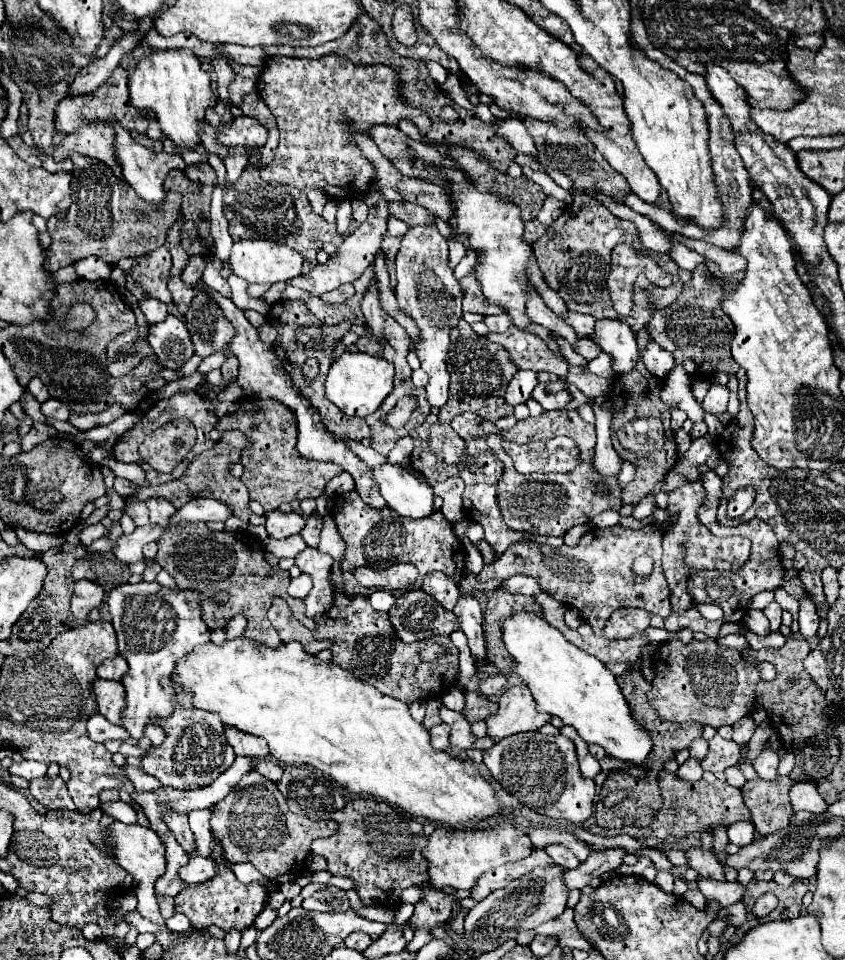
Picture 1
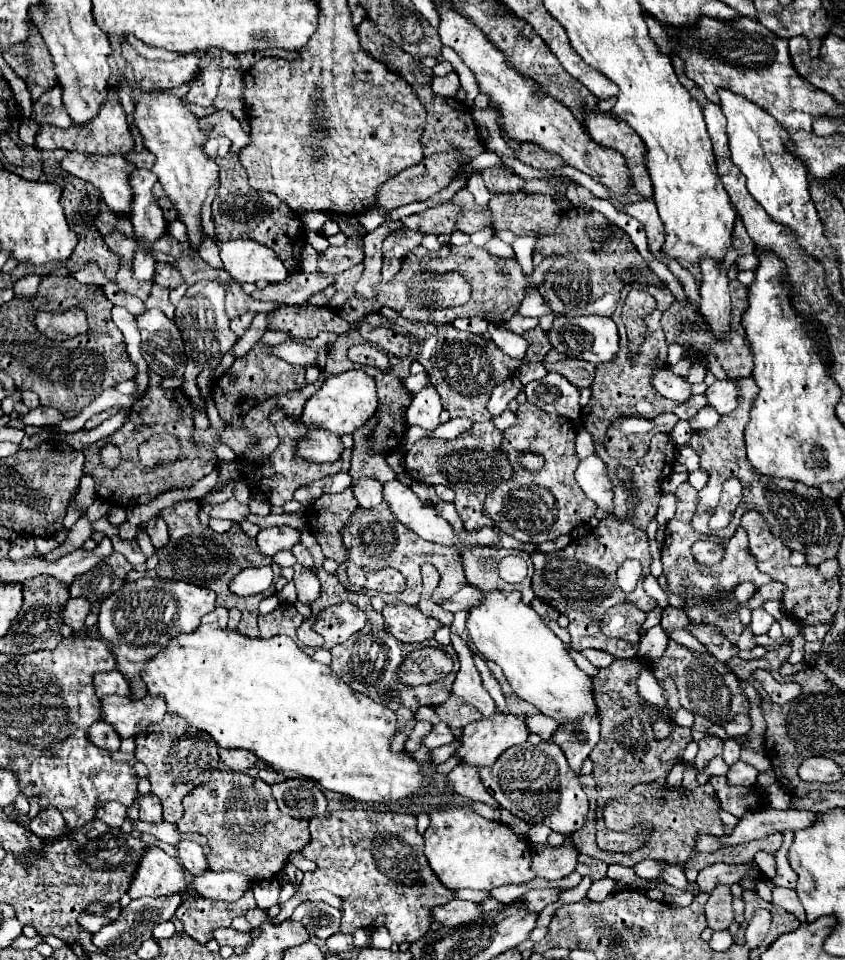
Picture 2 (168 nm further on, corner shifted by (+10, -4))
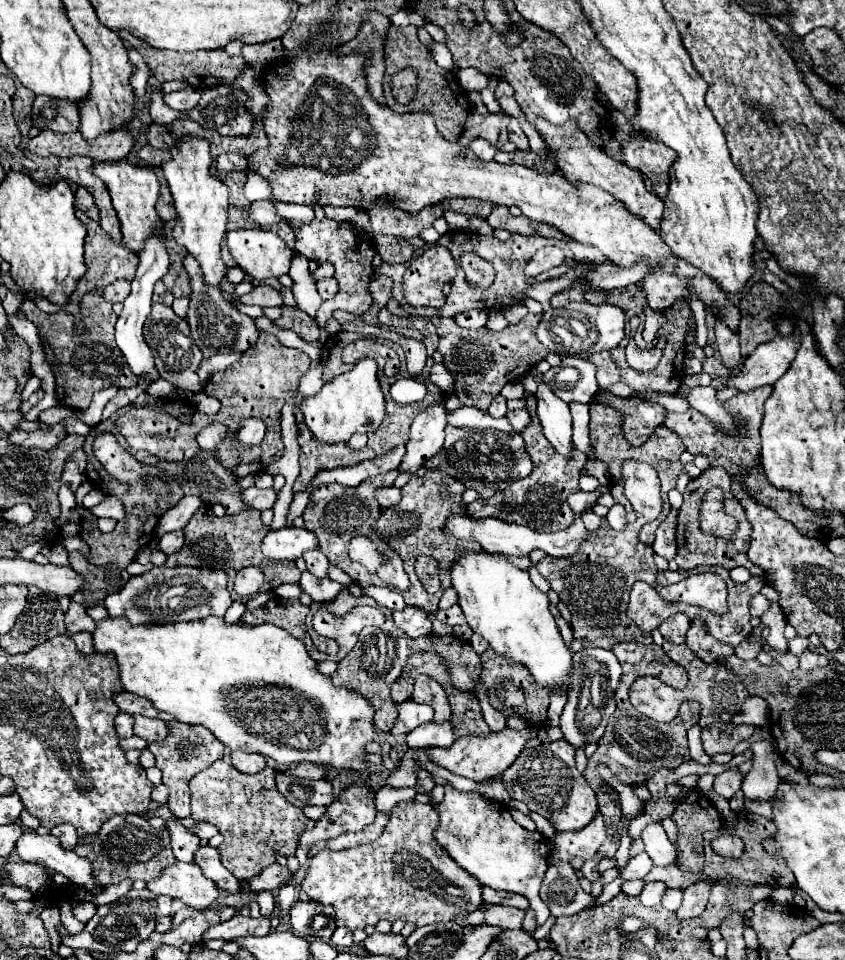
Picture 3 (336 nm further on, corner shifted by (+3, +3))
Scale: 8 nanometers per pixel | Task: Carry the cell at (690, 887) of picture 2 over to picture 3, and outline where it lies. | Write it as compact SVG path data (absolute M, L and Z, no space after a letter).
M662 823L646 825L642 831L642 841L644 841L644 851L650 855L654 865L666 867L676 861L676 851L668 841Z

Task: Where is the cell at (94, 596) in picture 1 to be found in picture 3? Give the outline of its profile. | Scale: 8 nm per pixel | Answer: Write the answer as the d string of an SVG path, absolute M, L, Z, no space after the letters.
M72 601L70 607L68 607L68 611L66 611L66 633L64 635L72 637L74 633L80 633L80 631L92 633L94 631L94 625L96 623L86 615L84 605Z

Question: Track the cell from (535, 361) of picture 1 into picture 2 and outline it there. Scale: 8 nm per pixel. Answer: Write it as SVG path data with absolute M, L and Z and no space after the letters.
M567 358L567 360L561 360L557 364L543 362L543 366L547 372L559 372L569 382L573 382L573 386L577 386L577 388L589 388L593 378L595 378L595 366L585 362L585 360Z

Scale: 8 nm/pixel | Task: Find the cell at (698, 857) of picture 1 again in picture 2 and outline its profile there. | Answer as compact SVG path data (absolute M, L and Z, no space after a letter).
M717 886L711 894L711 904L705 906L707 924L713 930L725 930L729 928L733 920L733 908L731 908L731 890L729 886Z

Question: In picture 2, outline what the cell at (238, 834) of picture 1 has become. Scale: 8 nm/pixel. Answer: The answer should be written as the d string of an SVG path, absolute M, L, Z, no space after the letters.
M229 768L215 770L209 782L197 786L191 794L187 794L183 798L183 808L185 814L177 822L177 828L179 832L201 832L209 838L211 854L207 856L207 862L209 862L209 870L213 872L233 870L249 876L253 882L269 880L283 870L289 854L301 850L309 842L309 828L307 828L309 822L281 814L269 784L265 784L261 778L253 778L243 772L231 772Z

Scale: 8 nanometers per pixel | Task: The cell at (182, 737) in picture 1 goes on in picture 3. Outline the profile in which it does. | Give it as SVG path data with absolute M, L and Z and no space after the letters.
M170 721L170 735L162 743L150 743L148 749L156 757L156 767L162 771L162 783L170 789L170 811L178 817L190 817L190 787L188 779L192 779L196 773L208 769L214 761L222 759L224 745L206 729L206 727L192 727L180 721Z

